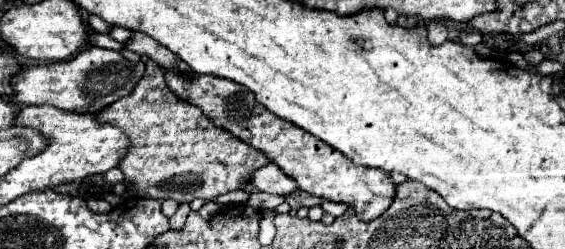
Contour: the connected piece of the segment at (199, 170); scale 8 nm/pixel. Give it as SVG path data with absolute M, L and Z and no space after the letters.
M154 61L146 63L146 73L132 89L132 93L108 105L106 109L98 111L96 119L100 123L110 123L114 127L120 127L130 141L126 155L118 163L118 169L124 173L124 181L126 181L124 185L130 197L152 197L158 201L174 199L178 203L190 203L196 197L216 199L222 193L240 189L248 181L254 169L268 163L264 153L260 153L258 149L250 147L244 141L238 141L228 131L216 127L198 107L190 103L182 103L176 95L172 95L172 91L166 87L162 69Z

